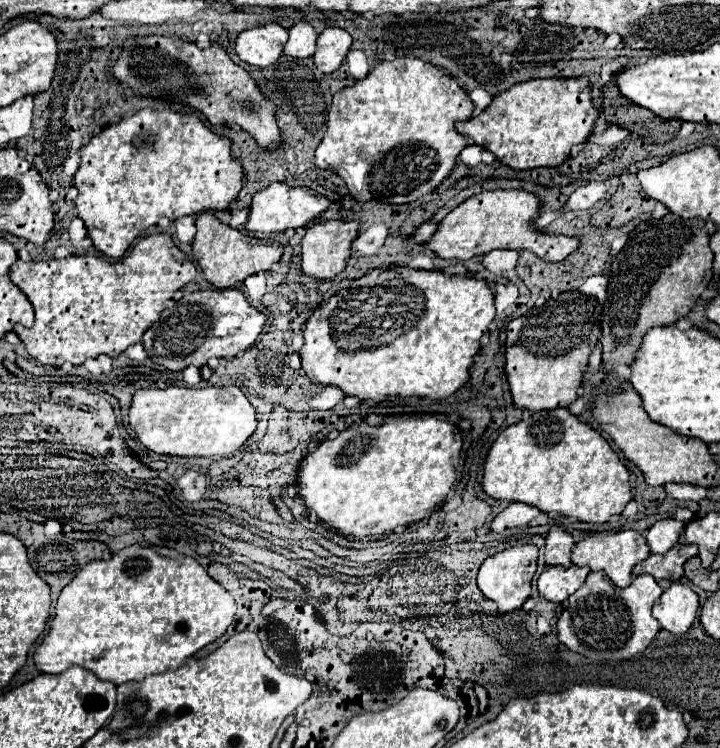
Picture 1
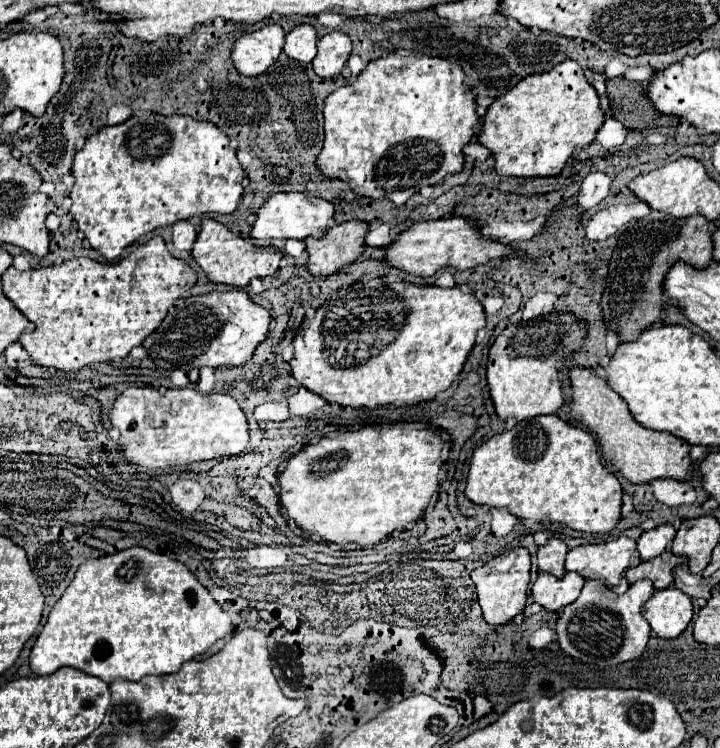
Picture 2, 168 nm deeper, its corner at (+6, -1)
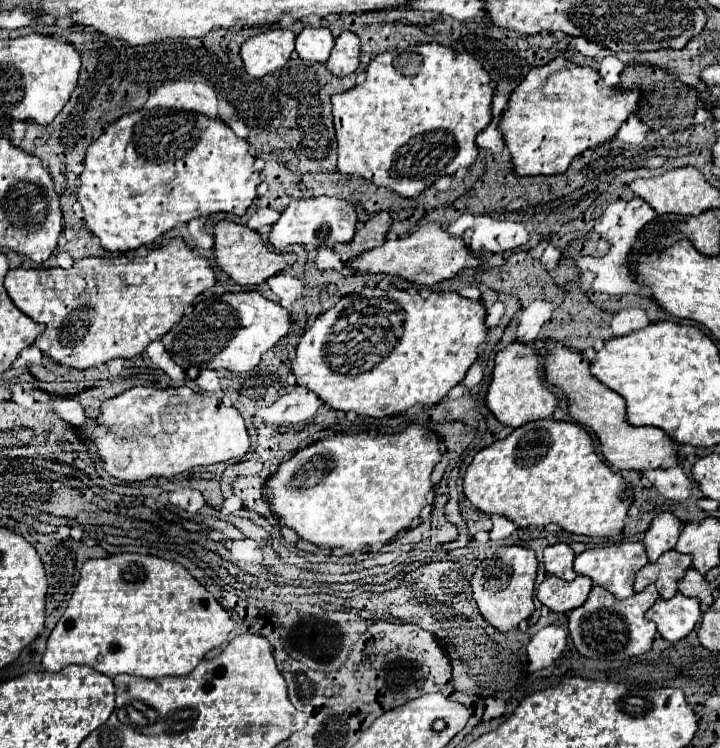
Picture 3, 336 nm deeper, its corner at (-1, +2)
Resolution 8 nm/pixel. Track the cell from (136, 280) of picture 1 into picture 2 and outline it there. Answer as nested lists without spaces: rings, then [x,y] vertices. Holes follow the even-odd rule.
[[[154,236],[126,258],[96,262],[72,258],[58,266],[30,268],[26,272],[10,266],[2,274],[4,294],[34,322],[34,332],[22,334],[18,342],[38,366],[74,372],[90,364],[126,358],[134,346],[158,328],[168,308],[196,282],[196,272],[174,258],[164,240]]]

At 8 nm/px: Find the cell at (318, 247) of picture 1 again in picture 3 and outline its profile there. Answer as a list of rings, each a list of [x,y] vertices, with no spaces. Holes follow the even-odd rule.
[[[379,211],[363,227],[357,229],[357,237],[351,243],[335,245],[333,251],[341,255],[341,261],[349,261],[373,247],[383,245],[389,227],[391,227],[391,215],[387,211]]]

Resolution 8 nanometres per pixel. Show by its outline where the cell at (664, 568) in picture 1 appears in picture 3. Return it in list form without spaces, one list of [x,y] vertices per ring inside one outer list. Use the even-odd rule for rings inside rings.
[[[669,551],[659,557],[657,563],[647,563],[643,569],[637,571],[635,575],[635,585],[633,589],[639,593],[647,585],[655,583],[659,597],[661,599],[671,599],[677,593],[677,583],[685,575],[685,571],[691,567],[691,557]]]

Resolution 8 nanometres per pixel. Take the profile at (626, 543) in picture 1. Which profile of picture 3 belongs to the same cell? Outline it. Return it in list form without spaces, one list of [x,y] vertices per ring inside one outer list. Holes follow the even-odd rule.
[[[617,543],[617,545],[605,545],[605,547],[597,547],[597,549],[587,549],[583,551],[581,555],[575,557],[575,573],[577,575],[585,575],[589,577],[595,585],[607,589],[611,595],[615,595],[617,599],[627,599],[631,597],[635,591],[633,591],[633,579],[635,579],[635,573],[647,565],[649,559],[645,555],[645,547],[643,543]]]

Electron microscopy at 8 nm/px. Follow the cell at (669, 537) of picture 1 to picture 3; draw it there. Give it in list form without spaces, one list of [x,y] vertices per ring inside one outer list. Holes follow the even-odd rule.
[[[665,511],[665,513],[655,515],[643,539],[649,561],[655,563],[663,553],[675,549],[679,533],[681,533],[681,521],[673,513]]]

